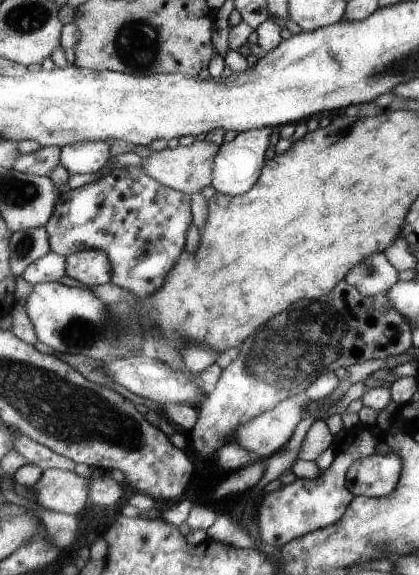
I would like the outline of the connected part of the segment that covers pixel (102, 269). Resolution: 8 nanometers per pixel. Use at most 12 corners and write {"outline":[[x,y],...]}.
{"outline":[[105,252],[65,258],[65,275],[91,288],[111,282]]}

